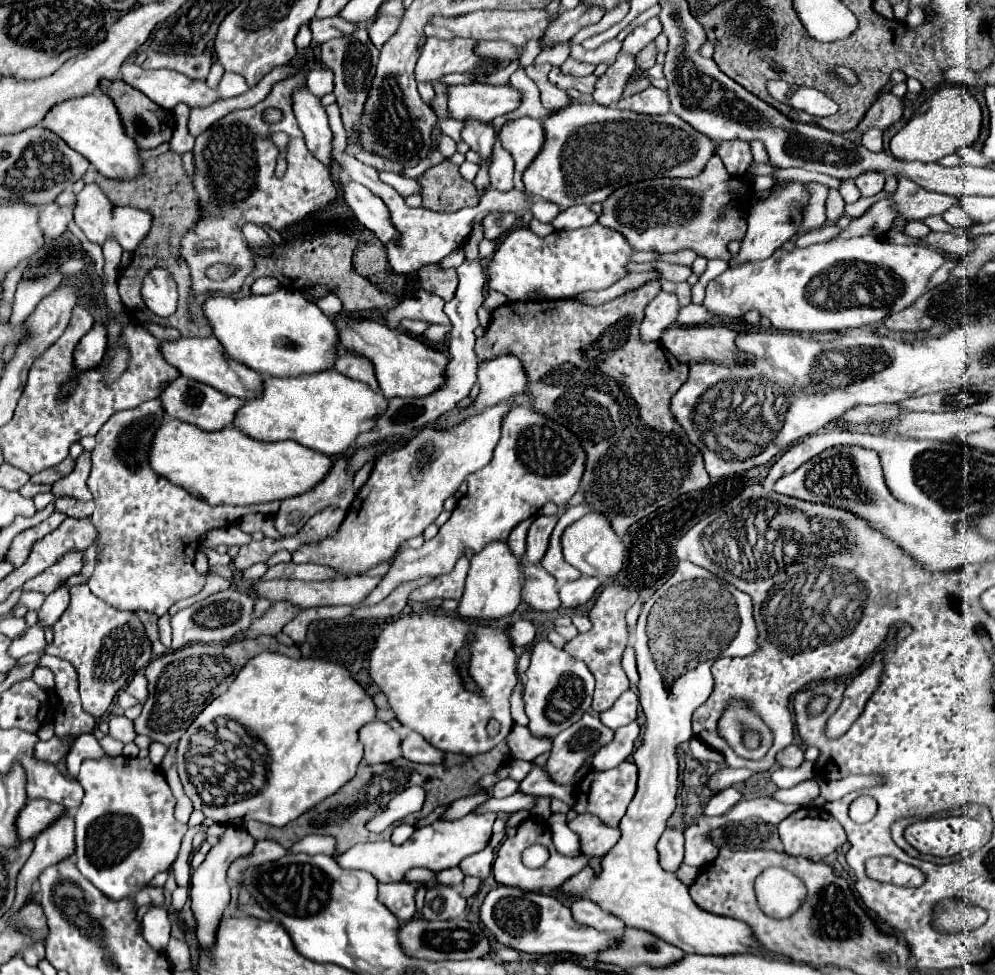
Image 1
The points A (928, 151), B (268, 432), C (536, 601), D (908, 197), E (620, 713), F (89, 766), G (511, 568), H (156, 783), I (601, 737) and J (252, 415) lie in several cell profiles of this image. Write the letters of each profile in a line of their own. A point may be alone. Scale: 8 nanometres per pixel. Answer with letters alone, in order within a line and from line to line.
A
B J
C
D
E
F H
G
I

